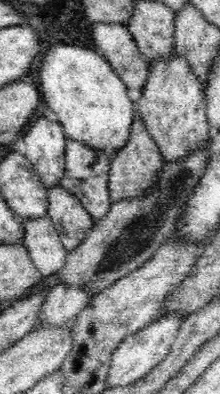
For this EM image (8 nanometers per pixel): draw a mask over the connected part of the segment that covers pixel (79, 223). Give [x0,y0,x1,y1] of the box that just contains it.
[47,186,95,251]

